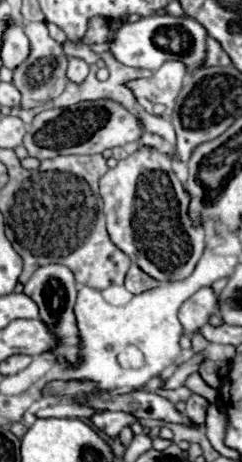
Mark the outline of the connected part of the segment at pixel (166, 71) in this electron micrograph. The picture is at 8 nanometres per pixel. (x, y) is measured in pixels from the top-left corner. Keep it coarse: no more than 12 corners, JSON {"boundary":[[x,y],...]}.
{"boundary":[[167,61],[125,83],[147,113],[171,115],[187,69]]}

